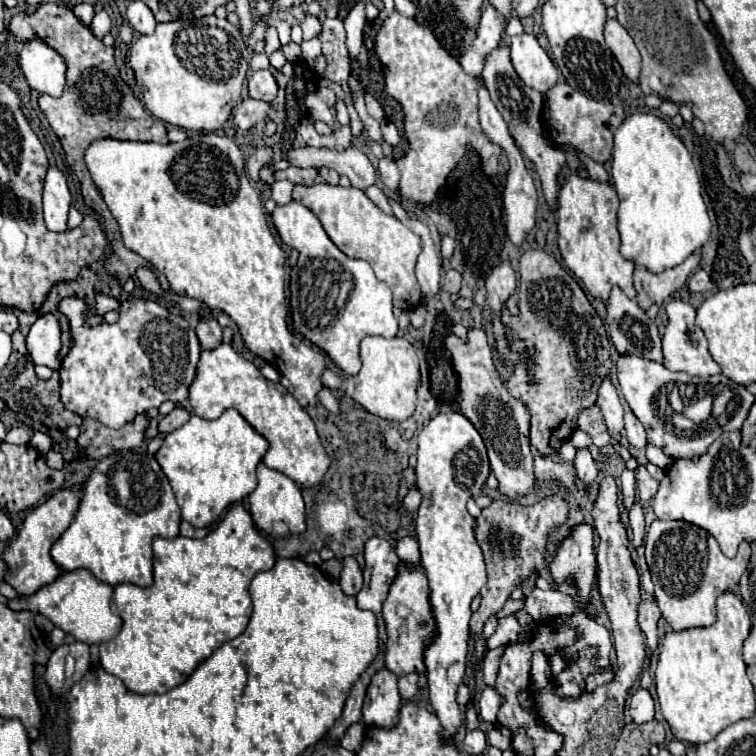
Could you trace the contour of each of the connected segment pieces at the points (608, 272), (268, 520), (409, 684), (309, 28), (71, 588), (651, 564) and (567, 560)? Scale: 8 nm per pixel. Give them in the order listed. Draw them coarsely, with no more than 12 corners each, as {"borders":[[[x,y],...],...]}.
{"borders":[[[572,174],[558,194],[558,248],[604,304],[634,300],[618,196]],[[258,466],[248,496],[256,530],[276,540],[306,530],[300,488]],[[418,674],[398,678],[400,696],[412,700],[418,690]],[[306,16],[300,24],[304,40],[312,40],[320,34],[320,20],[316,16]],[[64,572],[10,610],[44,614],[86,644],[118,634],[112,586]],[[654,520],[646,562],[672,630],[706,628],[750,560],[706,530]],[[580,524],[560,544],[550,572],[576,578],[588,600],[596,556],[592,526]]]}

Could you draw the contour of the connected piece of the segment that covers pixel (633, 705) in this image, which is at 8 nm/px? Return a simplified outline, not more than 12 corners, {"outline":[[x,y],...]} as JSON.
{"outline":[[646,688],[630,696],[630,716],[636,724],[654,718],[654,700]]}

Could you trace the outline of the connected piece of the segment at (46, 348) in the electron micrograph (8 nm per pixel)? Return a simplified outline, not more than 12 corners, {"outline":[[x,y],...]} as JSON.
{"outline":[[42,314],[26,336],[34,364],[60,368],[62,330]]}

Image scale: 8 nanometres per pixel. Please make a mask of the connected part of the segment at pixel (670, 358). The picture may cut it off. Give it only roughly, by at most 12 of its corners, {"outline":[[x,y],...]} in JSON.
{"outline":[[666,306],[664,366],[692,376],[720,374],[696,310]]}

